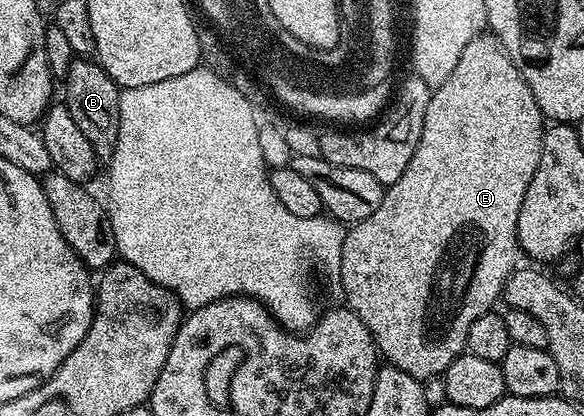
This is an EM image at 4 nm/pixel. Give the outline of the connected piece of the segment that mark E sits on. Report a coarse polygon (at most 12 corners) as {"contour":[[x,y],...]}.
{"contour":[[489,32],[339,279],[424,380],[518,269],[547,122]]}

